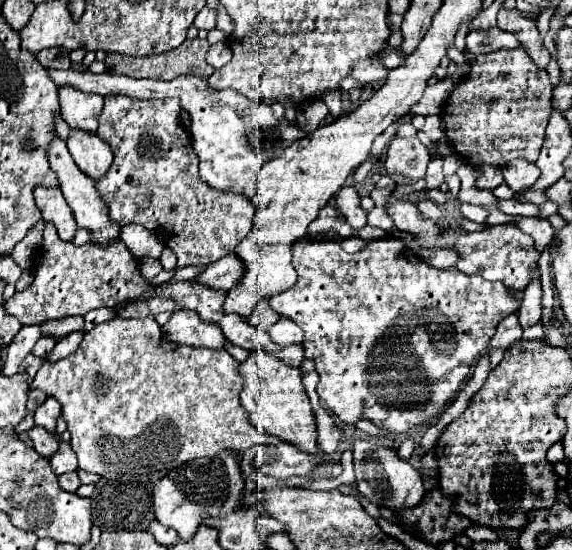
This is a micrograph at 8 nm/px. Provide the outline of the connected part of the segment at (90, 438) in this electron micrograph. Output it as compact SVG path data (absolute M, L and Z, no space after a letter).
M113 318L93 326L85 332L77 352L53 364L45 360L31 382L31 388L43 390L63 406L79 470L119 482L145 484L155 484L171 468L187 460L215 456L223 448L235 448L243 454L251 444L257 444L263 432L251 424L239 404L241 386L243 378L237 374L237 360L229 352L173 344L161 336L159 324L153 318Z

